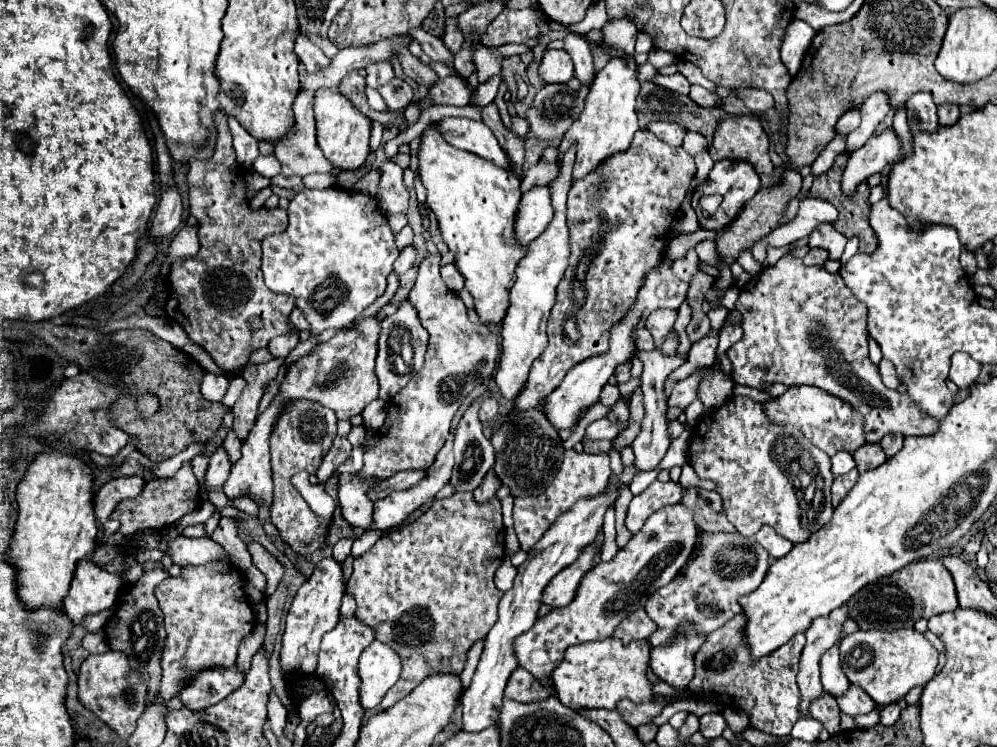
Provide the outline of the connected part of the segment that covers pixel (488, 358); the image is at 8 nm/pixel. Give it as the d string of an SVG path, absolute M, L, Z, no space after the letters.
M441 254L425 256L419 266L419 276L409 292L409 302L417 310L423 328L429 332L425 364L413 380L391 398L387 420L381 432L377 432L375 448L363 456L365 466L359 476L391 478L399 470L431 466L449 436L451 420L465 396L497 370L501 356L497 336L485 326L477 326L469 320L461 296L443 284L439 276L439 260Z

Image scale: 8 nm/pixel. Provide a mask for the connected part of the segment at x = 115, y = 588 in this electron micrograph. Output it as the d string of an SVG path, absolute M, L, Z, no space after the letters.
M81 560L77 564L69 594L63 598L63 612L67 612L75 624L81 624L83 616L111 608L117 602L121 586L121 576L111 574L89 560Z

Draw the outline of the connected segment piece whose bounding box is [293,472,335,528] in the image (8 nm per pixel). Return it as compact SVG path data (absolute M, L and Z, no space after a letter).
M299 472L299 474L293 476L293 484L299 490L299 494L305 498L305 502L311 506L311 510L321 518L323 528L325 528L327 520L333 516L333 510L335 510L335 500L327 494L325 482L311 484L309 482L309 474L307 472Z

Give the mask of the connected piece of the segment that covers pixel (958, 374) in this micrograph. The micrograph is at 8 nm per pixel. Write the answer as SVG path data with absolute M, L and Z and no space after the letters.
M955 352L955 356L951 356L949 378L959 388L969 388L971 384L975 384L979 374L981 374L981 364L971 360L971 356L967 356L967 352Z

